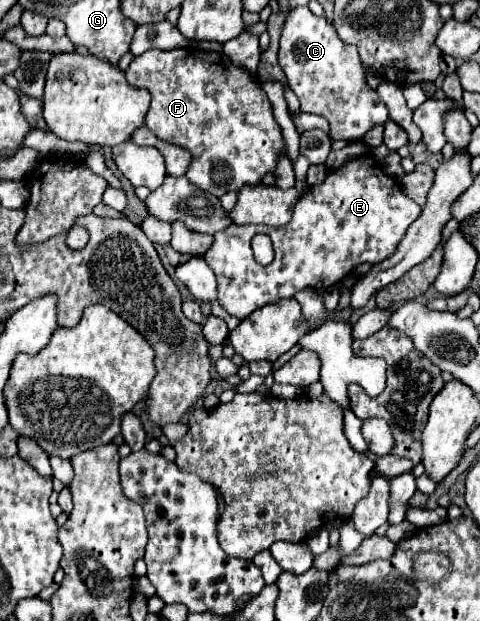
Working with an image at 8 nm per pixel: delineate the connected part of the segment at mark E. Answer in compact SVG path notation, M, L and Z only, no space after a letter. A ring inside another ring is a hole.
M372 155L356 157L348 163L344 163L338 169L330 169L326 173L326 179L320 185L308 187L296 207L292 221L284 227L268 227L268 225L230 225L228 229L220 231L214 235L214 245L212 249L204 255L206 263L214 269L218 277L218 303L234 317L246 319L252 311L272 303L280 301L286 297L294 297L302 289L318 289L326 291L346 279L360 263L380 263L388 259L398 243L402 241L408 225L416 221L420 215L420 205L414 201L408 201L408 197L402 193L400 183L386 175L384 165L380 165ZM258 233L266 233L272 239L274 245L274 261L270 265L260 265L256 263L252 249L250 249L250 239Z

